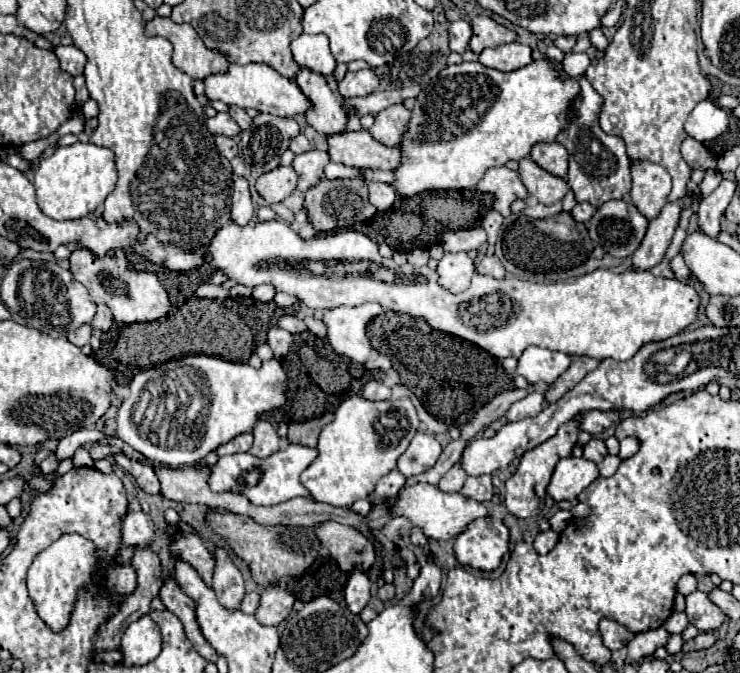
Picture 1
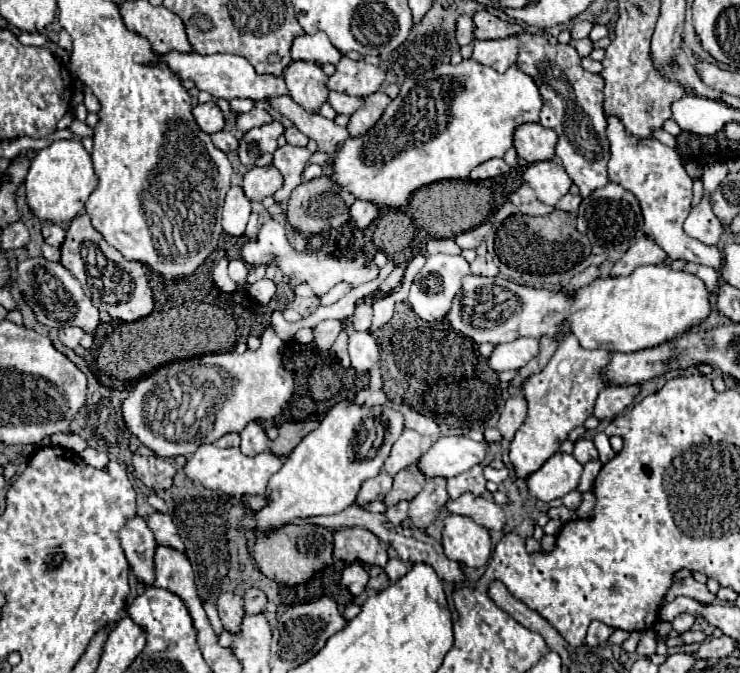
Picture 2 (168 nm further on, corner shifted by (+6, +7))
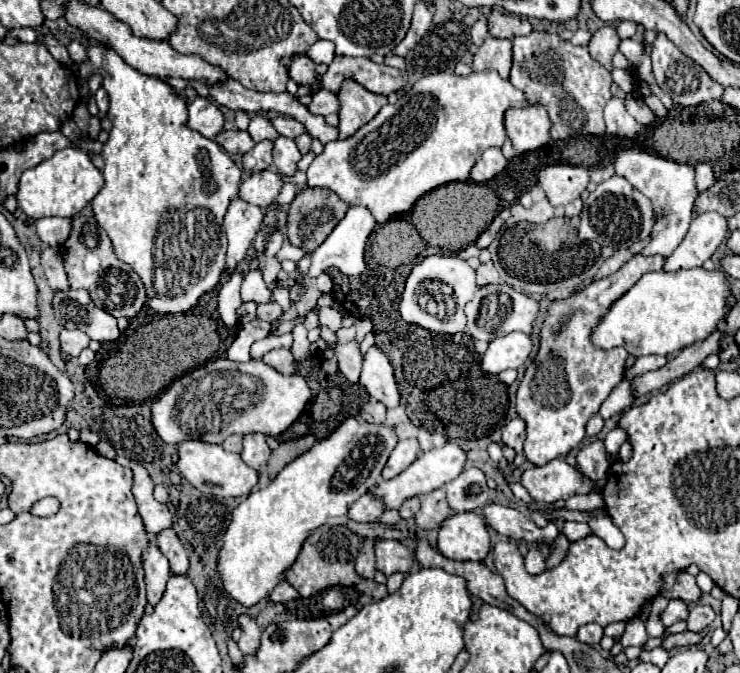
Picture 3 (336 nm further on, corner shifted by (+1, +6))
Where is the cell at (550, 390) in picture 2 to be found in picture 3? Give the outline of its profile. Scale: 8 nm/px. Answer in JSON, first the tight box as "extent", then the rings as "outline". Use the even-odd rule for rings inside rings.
{"extent":[517,254,665,466],"outline":[[[637,254],[625,262],[615,274],[595,280],[565,300],[555,300],[549,306],[547,320],[541,330],[541,348],[535,360],[527,366],[527,372],[517,390],[517,414],[527,424],[527,438],[523,446],[525,458],[535,466],[545,466],[553,458],[567,456],[585,438],[585,424],[599,412],[605,398],[625,376],[625,348],[599,350],[591,344],[589,334],[595,320],[607,312],[607,308],[623,296],[643,272],[663,270],[665,258]]]}

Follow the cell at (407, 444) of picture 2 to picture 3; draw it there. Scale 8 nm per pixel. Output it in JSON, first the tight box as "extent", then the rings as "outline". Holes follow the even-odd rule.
{"extent":[383,438,419,480],"outline":[[[417,438],[399,440],[383,468],[383,480],[389,480],[389,478],[395,478],[397,474],[401,474],[409,464],[413,464],[417,460],[417,454],[419,454]]]}

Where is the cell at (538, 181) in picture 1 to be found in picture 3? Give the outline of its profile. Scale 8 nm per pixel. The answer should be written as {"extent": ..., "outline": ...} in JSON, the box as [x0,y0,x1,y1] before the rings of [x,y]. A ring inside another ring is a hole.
{"extent":[537,162,589,206],"outline":[[[557,162],[557,164],[545,166],[539,172],[537,182],[543,186],[547,200],[553,206],[561,206],[581,196],[581,192],[589,184],[589,170],[585,166]]]}

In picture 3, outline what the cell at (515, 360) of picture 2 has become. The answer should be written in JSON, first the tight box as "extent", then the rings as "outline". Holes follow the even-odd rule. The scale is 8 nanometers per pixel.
{"extent":[481,332,533,374],"outline":[[[511,332],[507,336],[495,338],[487,352],[483,354],[481,368],[489,374],[499,374],[509,368],[519,368],[527,362],[533,350],[533,340],[525,332]]]}

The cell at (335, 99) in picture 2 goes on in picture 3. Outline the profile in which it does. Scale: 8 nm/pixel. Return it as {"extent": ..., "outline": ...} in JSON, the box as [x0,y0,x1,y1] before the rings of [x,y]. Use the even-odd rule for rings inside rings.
{"extent":[309,90,339,116],"outline":[[[319,90],[313,94],[313,100],[309,104],[309,112],[311,114],[321,114],[321,116],[327,116],[331,112],[339,112],[339,98],[337,94],[331,94],[327,90]]]}

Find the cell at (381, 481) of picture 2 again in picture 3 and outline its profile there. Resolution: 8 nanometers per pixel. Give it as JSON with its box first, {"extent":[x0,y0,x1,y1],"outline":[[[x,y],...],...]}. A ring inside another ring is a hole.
{"extent":[347,492,383,522],"outline":[[[367,492],[355,504],[351,504],[347,516],[357,522],[375,522],[383,514],[383,508],[383,500],[373,492]]]}

